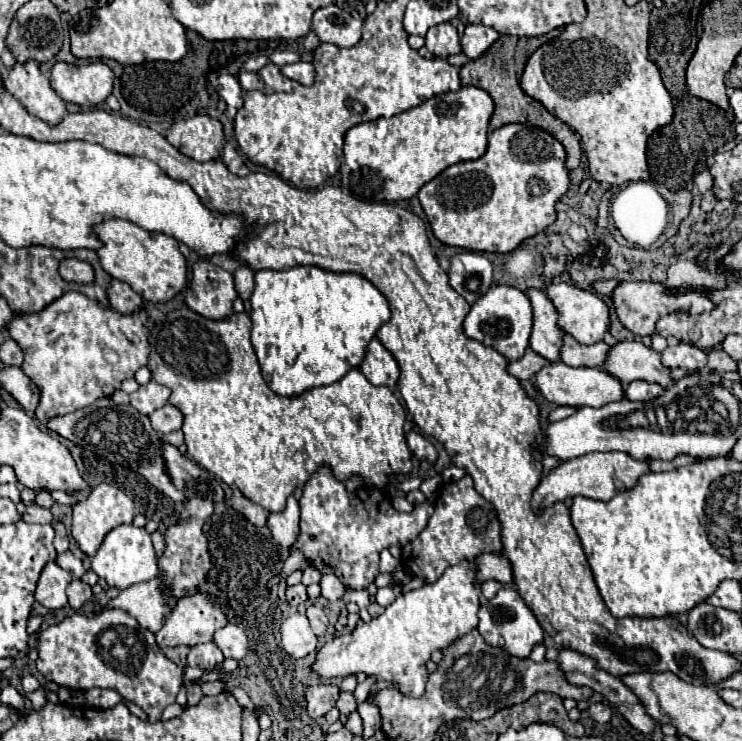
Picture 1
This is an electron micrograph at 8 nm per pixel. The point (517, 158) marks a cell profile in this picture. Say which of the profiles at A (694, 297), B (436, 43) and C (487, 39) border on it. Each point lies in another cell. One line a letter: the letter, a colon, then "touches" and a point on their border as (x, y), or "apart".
A: apart
B: apart
C: apart

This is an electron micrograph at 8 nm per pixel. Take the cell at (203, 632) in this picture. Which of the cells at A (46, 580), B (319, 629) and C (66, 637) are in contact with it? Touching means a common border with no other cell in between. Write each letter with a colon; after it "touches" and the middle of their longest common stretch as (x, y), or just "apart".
A: apart
B: apart
C: touches (156, 641)

